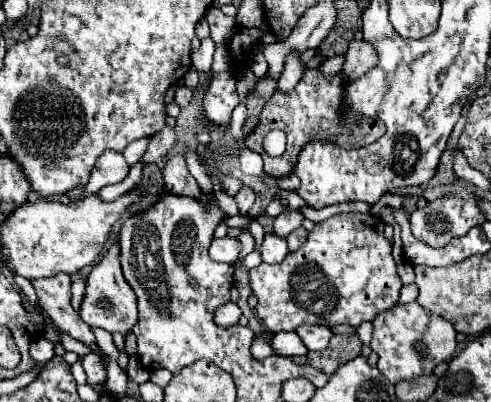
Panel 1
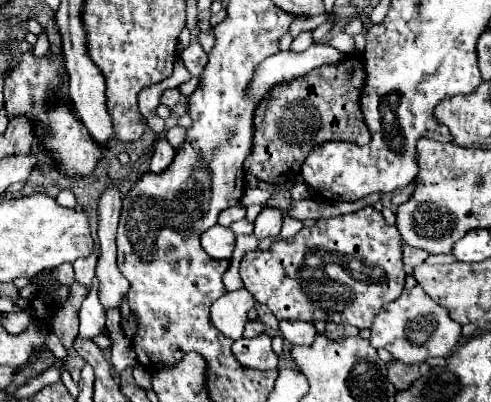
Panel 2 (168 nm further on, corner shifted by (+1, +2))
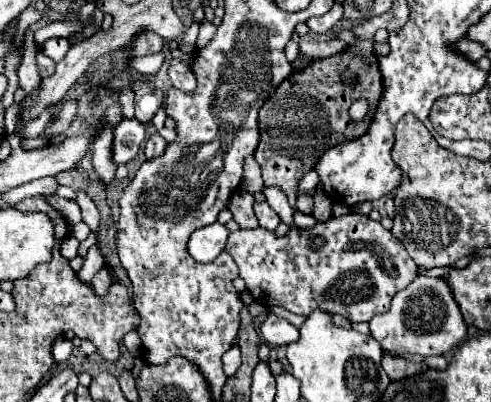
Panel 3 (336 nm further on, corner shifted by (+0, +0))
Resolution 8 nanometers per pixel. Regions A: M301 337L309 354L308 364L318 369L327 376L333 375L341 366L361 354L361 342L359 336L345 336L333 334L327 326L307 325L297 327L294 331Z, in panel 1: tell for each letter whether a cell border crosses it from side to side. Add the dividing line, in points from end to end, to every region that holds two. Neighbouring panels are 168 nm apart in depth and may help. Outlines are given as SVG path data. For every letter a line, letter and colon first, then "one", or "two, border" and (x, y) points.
A: two, border (334, 335), (325, 348), (320, 351), (309, 352)

